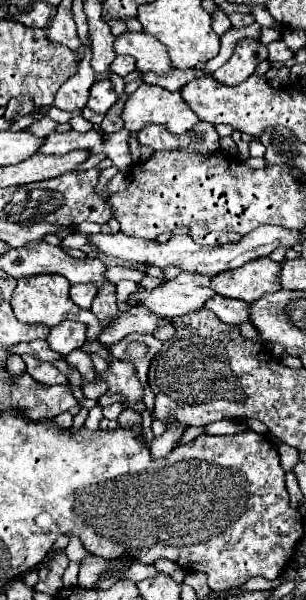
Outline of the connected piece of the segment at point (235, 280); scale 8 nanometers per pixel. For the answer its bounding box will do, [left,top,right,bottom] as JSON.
[211,258,281,302]

